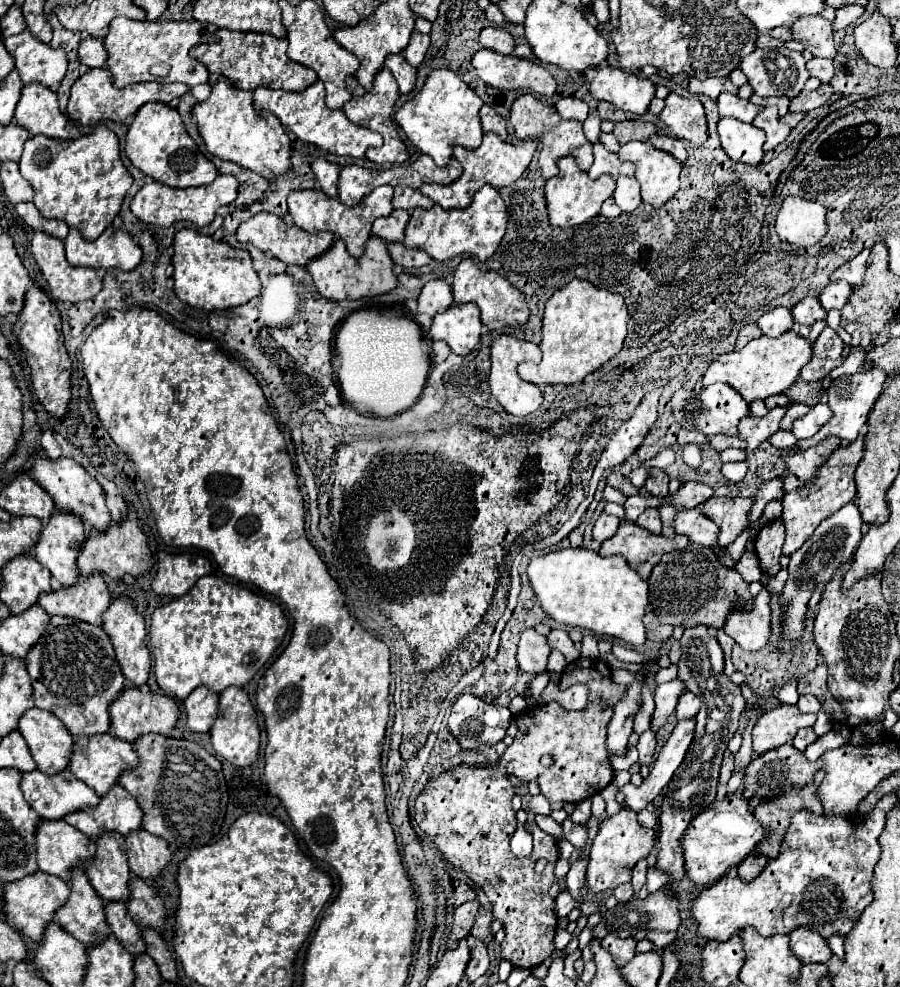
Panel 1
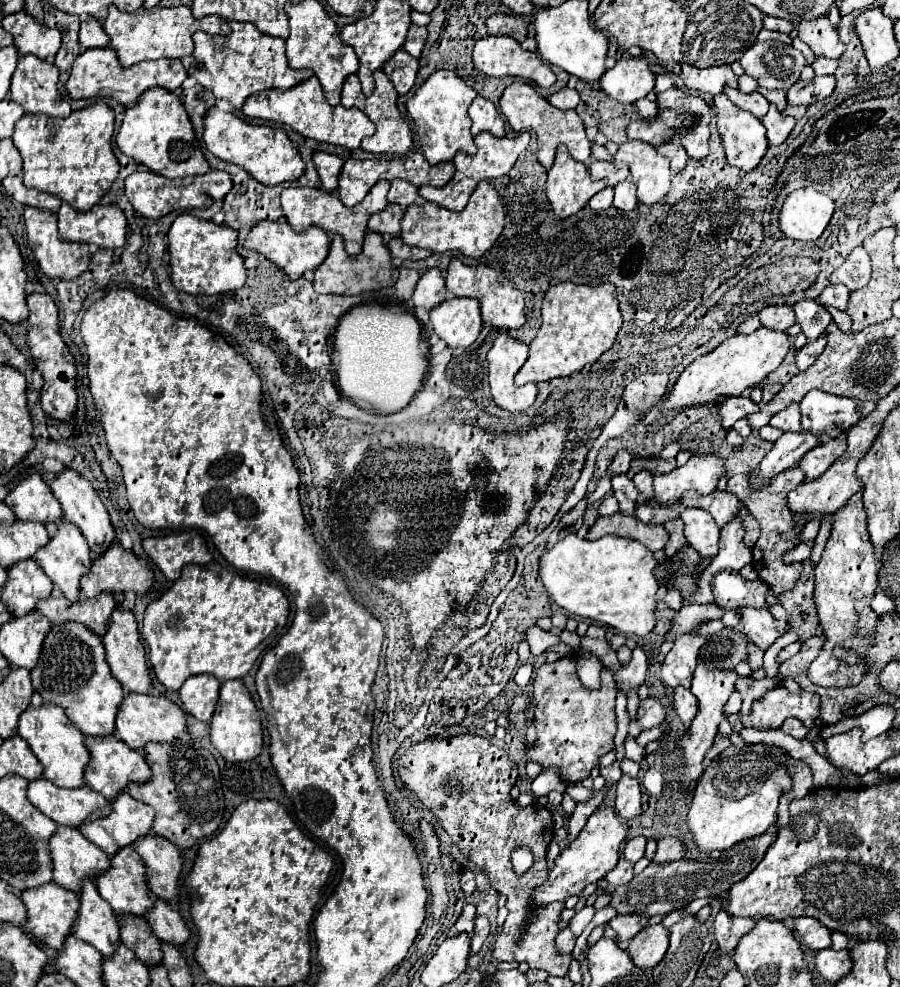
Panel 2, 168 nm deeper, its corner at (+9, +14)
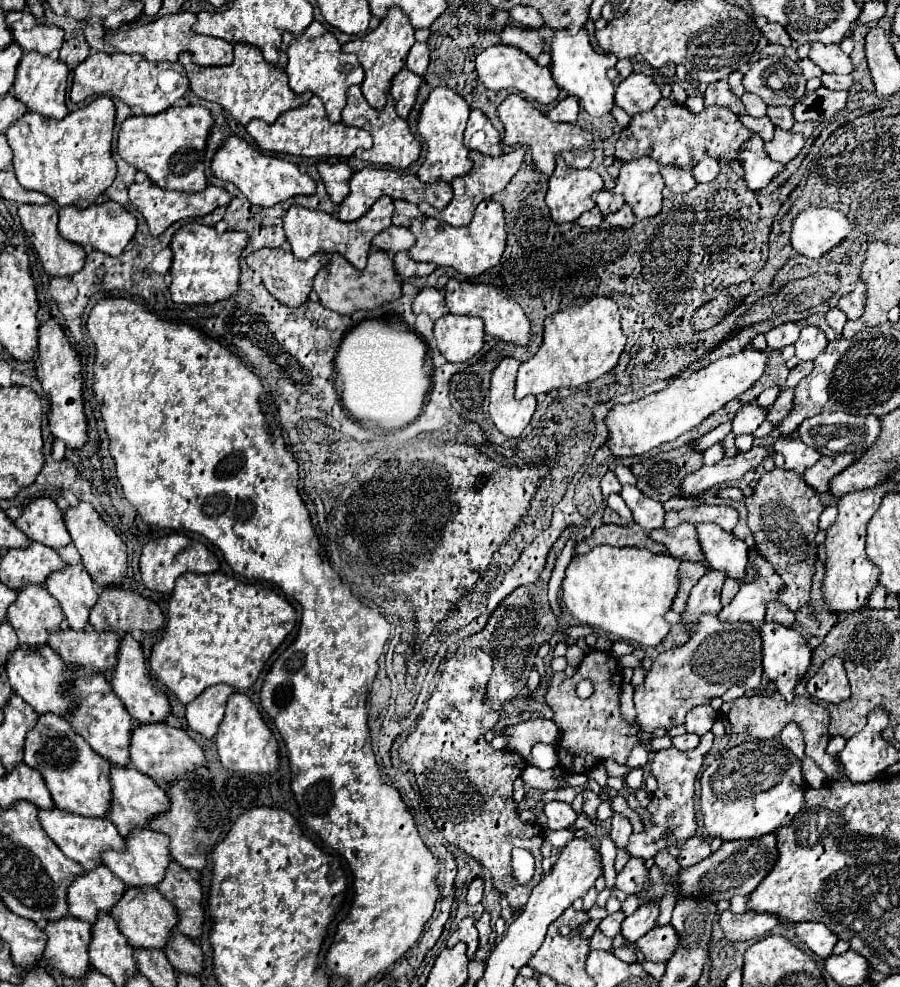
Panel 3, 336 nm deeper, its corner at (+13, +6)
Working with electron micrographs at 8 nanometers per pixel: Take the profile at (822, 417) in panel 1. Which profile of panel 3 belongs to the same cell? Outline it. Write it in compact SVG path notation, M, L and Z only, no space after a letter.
M820 413L816 417L806 419L800 427L800 439L816 449L820 455L834 455L834 453L864 453L874 445L880 433L880 419L878 417L858 417L858 415L848 415L848 413Z

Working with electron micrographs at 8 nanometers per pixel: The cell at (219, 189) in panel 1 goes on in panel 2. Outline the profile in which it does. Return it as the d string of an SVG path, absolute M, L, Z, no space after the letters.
M210 169L204 175L186 177L186 179L164 179L162 175L156 175L152 171L136 171L130 177L126 177L126 197L132 203L132 207L144 215L144 217L164 217L174 209L196 209L196 207L210 207L214 199L222 199L232 189L230 175L226 171Z

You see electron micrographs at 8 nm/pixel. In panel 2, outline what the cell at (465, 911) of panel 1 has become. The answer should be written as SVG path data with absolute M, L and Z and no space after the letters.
M468 903L468 905L462 909L462 913L460 913L460 917L458 917L456 925L454 925L456 933L462 933L462 931L470 933L470 931L474 929L474 917L476 917L476 905L474 905L474 903Z

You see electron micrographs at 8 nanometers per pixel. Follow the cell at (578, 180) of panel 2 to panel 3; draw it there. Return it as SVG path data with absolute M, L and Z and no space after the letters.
M556 157L556 169L550 177L550 187L546 193L546 203L550 207L550 215L556 223L576 221L584 211L594 207L592 193L604 189L602 177L592 169L574 171L564 159Z

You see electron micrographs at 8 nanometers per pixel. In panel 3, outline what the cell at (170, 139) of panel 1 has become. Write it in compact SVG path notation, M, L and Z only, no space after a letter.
M174 105L158 115L132 115L122 123L118 153L126 163L144 171L160 189L198 193L206 189L204 151L212 125L210 111L198 105Z

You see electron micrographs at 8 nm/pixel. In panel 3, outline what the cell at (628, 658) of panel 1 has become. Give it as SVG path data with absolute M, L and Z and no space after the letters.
M632 668L623 670L622 693L620 696L622 716L630 723L633 723L636 720L636 710L633 702L634 688L630 683L632 676Z

